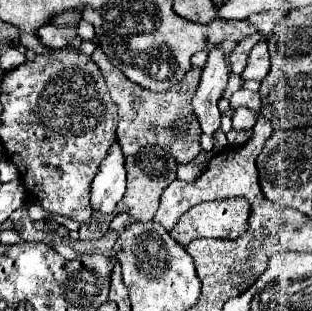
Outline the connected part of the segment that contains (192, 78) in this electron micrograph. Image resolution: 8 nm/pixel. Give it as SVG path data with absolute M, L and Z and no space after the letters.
M96 48L92 54L92 60L100 68L102 76L106 78L110 96L118 108L118 130L116 136L120 140L124 156L134 156L140 148L144 146L158 146L166 152L170 152L178 164L188 164L200 154L200 124L192 108L192 96L200 84L200 68L192 68L170 92L150 92L146 88L136 86L134 82L126 80L118 68L114 68L108 60L106 54Z

